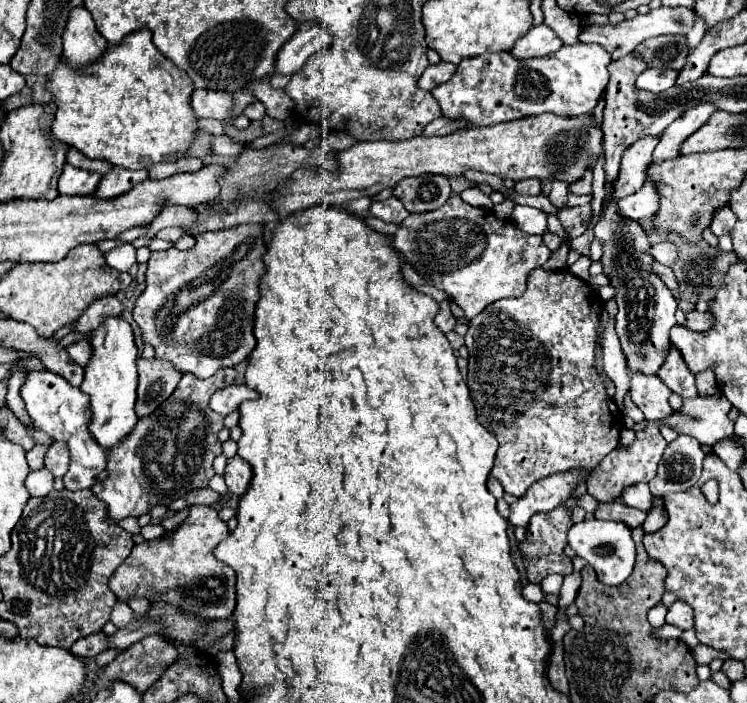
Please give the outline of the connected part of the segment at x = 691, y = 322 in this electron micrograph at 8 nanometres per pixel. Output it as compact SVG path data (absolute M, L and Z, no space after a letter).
M689 310L687 314L685 314L685 326L689 328L689 330L697 330L697 332L703 332L703 330L709 330L711 326L713 326L713 318L711 318L711 314L709 312L699 312L699 310Z

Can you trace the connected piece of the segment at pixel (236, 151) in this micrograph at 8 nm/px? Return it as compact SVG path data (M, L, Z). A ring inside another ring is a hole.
M219 136L213 140L213 154L221 154L221 156L239 156L243 150L247 148L245 142L235 142L229 136Z

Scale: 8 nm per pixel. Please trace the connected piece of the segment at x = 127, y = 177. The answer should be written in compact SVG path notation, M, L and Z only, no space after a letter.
M115 166L101 178L93 196L115 198L115 196L121 196L123 192L129 192L137 182L147 178L149 178L149 173L146 170L127 170L127 168Z

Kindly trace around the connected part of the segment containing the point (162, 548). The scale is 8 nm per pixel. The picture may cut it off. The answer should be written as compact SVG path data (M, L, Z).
M191 506L187 518L175 532L137 544L127 560L109 578L109 588L121 602L145 596L151 604L157 604L161 598L181 612L207 620L229 618L235 608L235 572L213 556L215 546L227 536L227 524L217 516L215 508Z

